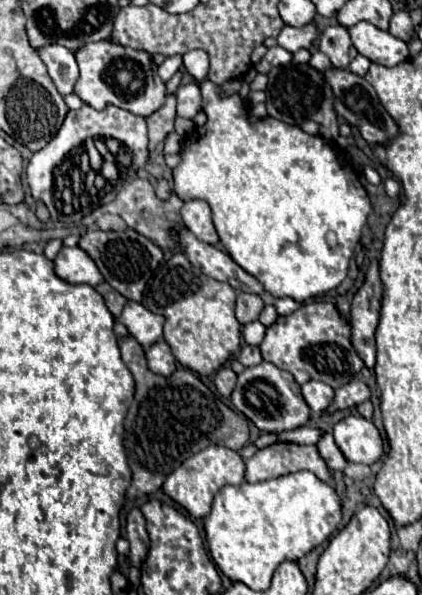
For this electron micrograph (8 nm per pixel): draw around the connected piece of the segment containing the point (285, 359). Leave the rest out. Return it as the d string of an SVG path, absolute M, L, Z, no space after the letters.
M309 302L289 316L277 316L277 320L267 328L261 354L263 360L291 372L299 384L319 380L331 388L339 388L351 382L365 368L351 344L349 322L341 318L339 310L331 302Z

